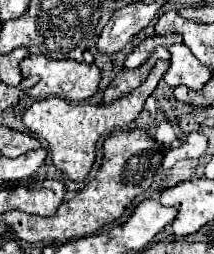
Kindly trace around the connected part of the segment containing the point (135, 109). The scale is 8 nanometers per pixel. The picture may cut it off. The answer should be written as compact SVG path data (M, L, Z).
M157 60L145 82L137 86L135 92L129 92L127 96L115 100L113 104L103 106L91 106L91 104L67 104L61 98L45 98L31 104L31 108L23 114L23 124L43 140L47 140L53 162L59 170L63 170L71 180L85 180L91 172L93 160L95 160L95 146L103 132L111 130L127 130L131 122L141 114L145 100L155 90L157 82L167 72L169 60Z

